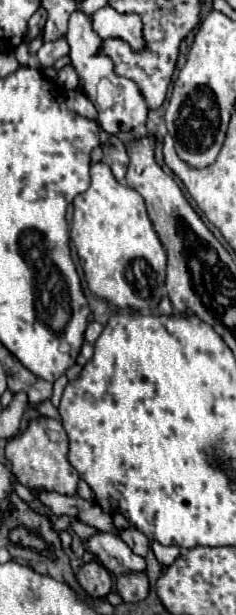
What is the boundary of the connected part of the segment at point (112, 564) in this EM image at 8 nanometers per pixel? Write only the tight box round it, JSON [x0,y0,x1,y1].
[85,532,145,576]

